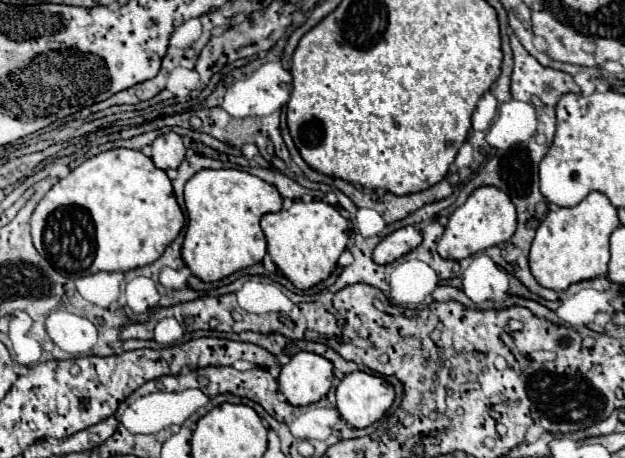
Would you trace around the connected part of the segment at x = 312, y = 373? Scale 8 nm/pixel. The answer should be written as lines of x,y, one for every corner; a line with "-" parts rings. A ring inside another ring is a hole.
297,353
281,367
279,391
291,405
309,405
327,395
333,385
333,365
315,353

